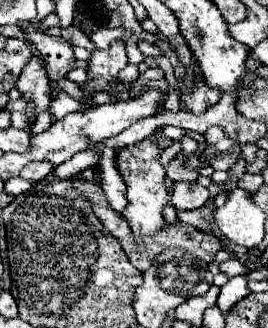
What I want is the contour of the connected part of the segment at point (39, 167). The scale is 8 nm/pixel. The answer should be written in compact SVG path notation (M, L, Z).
M33 161L31 165L27 165L21 173L23 179L43 179L53 171L53 165L49 161Z

